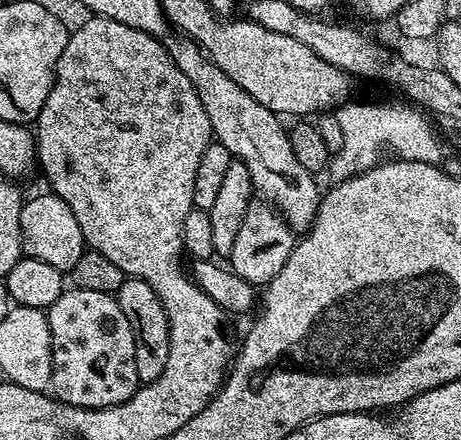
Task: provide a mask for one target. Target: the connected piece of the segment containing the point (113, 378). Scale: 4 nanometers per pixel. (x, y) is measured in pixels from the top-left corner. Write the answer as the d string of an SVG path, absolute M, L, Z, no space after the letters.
M70 286L60 294L60 298L56 298L56 302L52 302L50 308L45 309L45 313L48 318L48 330L52 334L52 378L50 379L50 388L57 399L61 400L63 404L71 404L77 408L107 408L108 406L122 404L128 398L132 398L132 394L138 391L140 387L140 381L136 374L136 342L132 334L132 326L128 326L128 318L124 318L124 310L120 310L117 299L111 293Z

